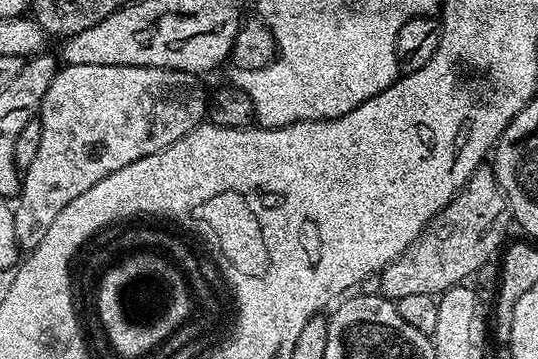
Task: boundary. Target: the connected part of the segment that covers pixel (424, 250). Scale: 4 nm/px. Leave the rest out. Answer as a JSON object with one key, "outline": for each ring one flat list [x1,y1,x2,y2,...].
{"outline":[[492,166,478,167,456,197,429,222,425,232,398,259,391,261,391,265,381,270,380,294,394,301,408,297,411,293,427,293,437,297,442,291,464,284,493,254,496,256,502,250,506,242,505,226,510,226,510,223,509,204,505,201,505,194,502,193,500,185,497,184,497,178,493,176]]}

